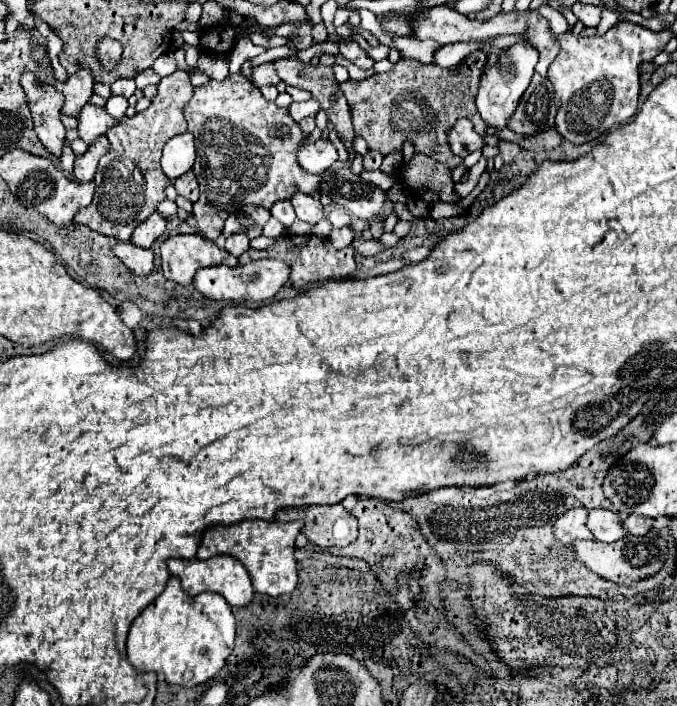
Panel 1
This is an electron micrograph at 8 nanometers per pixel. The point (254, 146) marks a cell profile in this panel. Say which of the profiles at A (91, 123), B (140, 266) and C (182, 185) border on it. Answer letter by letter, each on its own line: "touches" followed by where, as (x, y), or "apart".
A: apart
B: apart
C: touches (197, 183)

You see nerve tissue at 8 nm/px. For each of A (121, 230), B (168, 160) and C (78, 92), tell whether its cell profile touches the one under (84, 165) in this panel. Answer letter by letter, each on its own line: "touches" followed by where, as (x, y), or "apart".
A: touches (102, 155)
B: apart
C: apart

